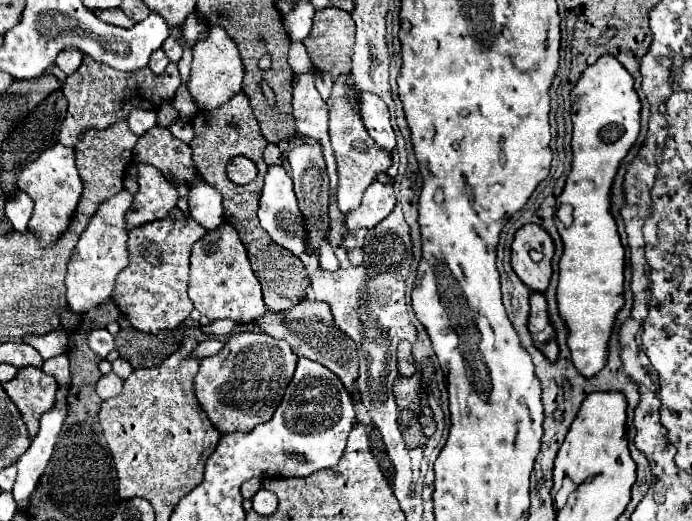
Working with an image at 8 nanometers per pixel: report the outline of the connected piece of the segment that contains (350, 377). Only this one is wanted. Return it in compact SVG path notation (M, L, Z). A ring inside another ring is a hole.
M304 300L288 312L266 312L264 318L258 320L258 326L272 338L286 340L292 346L296 356L304 356L322 366L328 366L332 372L336 372L336 376L352 392L354 380L358 376L356 344L332 324L332 314L328 312L328 304L318 302L318 300Z

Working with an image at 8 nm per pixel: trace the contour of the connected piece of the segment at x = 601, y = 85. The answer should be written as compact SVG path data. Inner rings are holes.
M600 56L592 66L588 66L578 78L576 86L570 92L572 98L572 172L566 178L566 186L558 196L558 204L570 204L574 208L574 222L570 228L564 228L560 222L558 232L564 242L564 254L560 258L560 280L558 280L558 310L564 318L570 336L568 348L572 352L572 362L576 364L582 376L598 374L608 360L608 342L612 336L616 314L624 306L624 248L620 244L616 220L610 212L612 182L616 172L630 152L632 144L640 134L640 98L634 90L634 80L628 70L614 56Z

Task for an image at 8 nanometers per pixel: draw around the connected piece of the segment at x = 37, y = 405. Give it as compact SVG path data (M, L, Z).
M24 366L18 370L14 380L4 384L4 390L22 412L30 438L34 438L38 432L40 416L54 404L54 394L58 390L56 380L44 374L40 368Z

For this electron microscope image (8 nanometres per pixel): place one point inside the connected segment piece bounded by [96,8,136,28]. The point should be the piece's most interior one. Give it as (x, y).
(115, 16)

